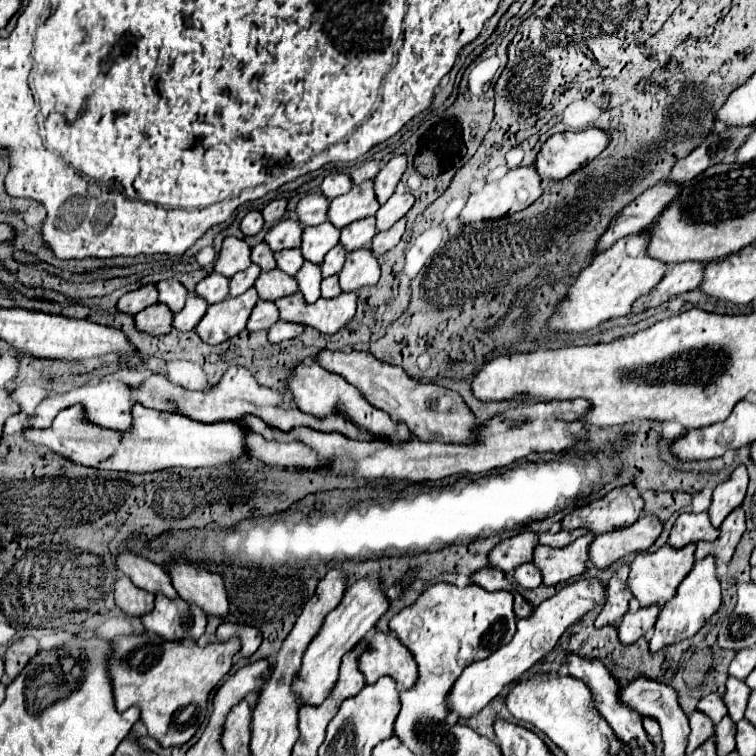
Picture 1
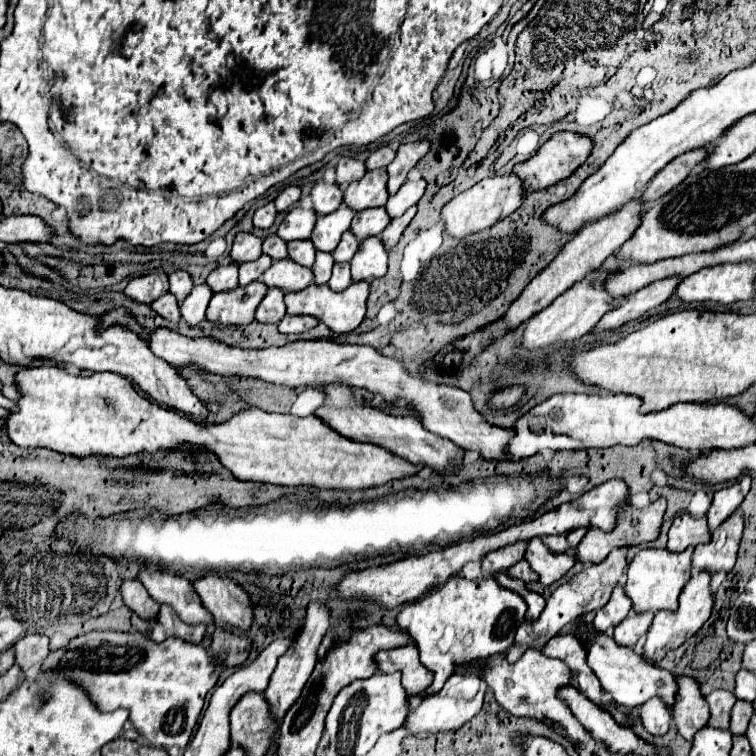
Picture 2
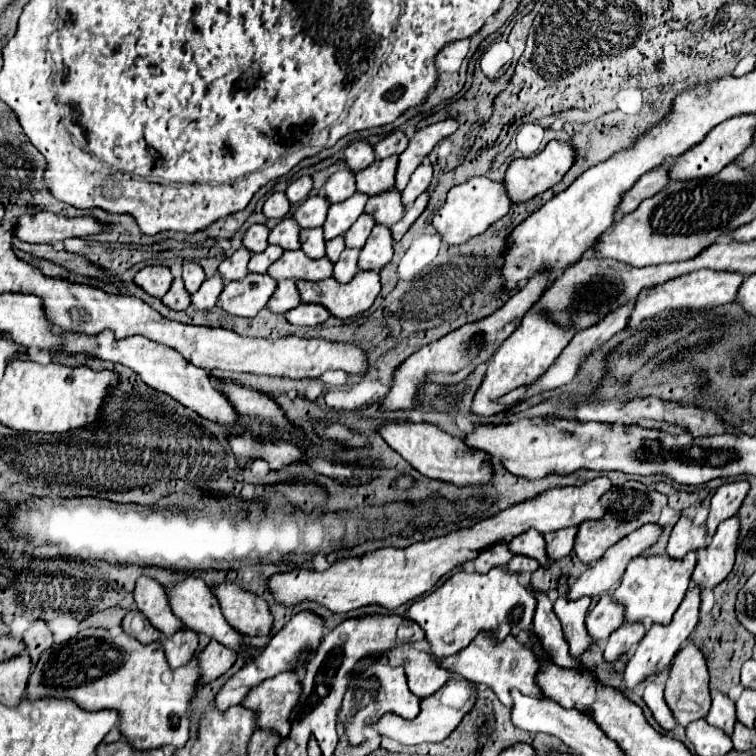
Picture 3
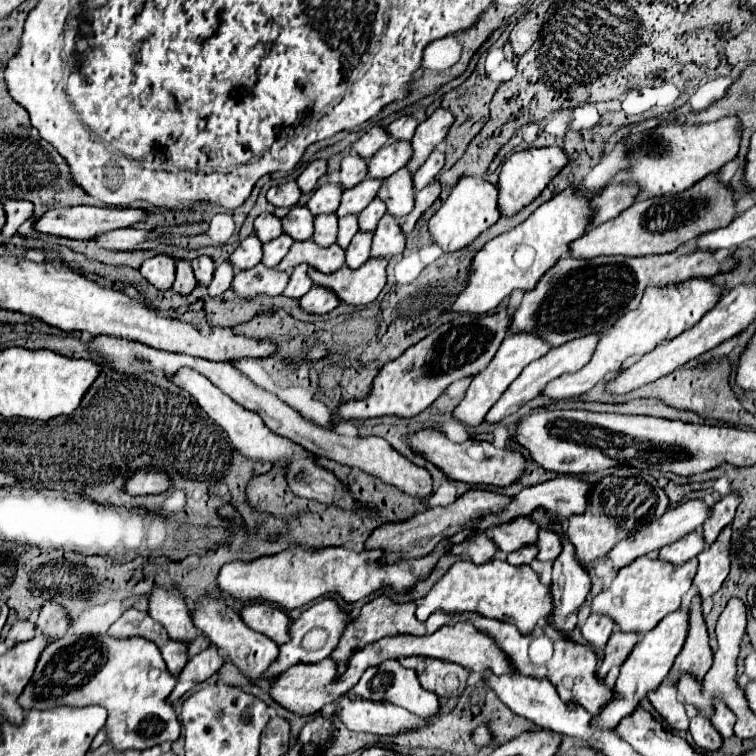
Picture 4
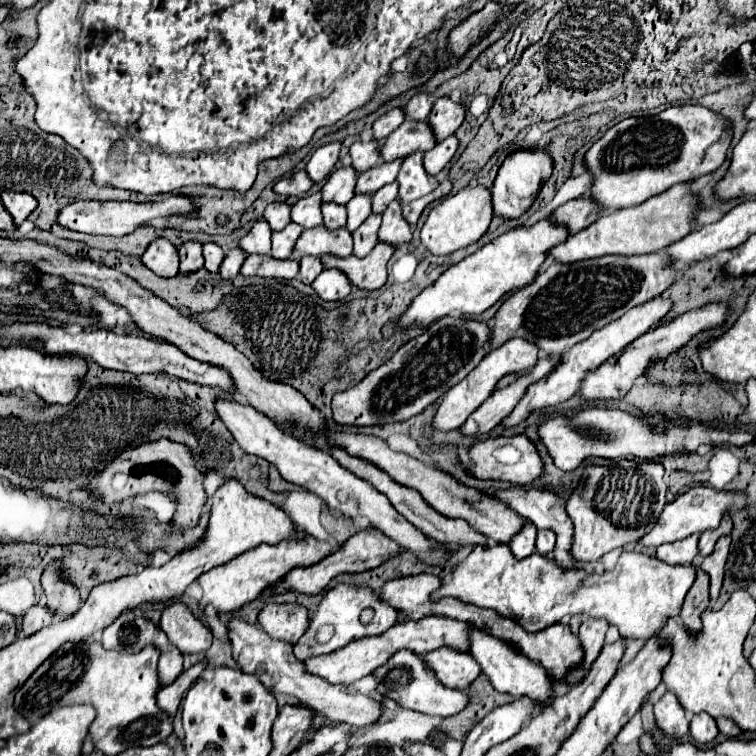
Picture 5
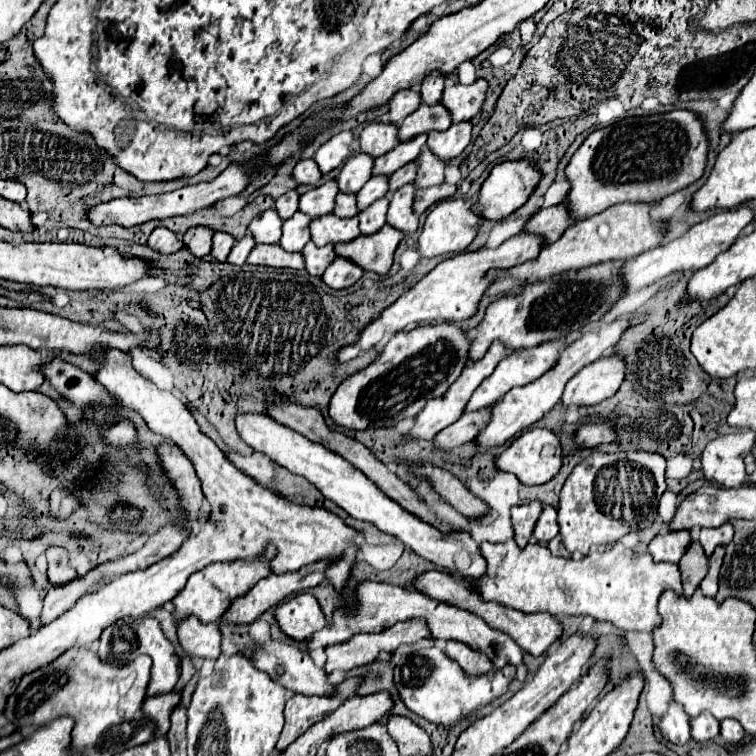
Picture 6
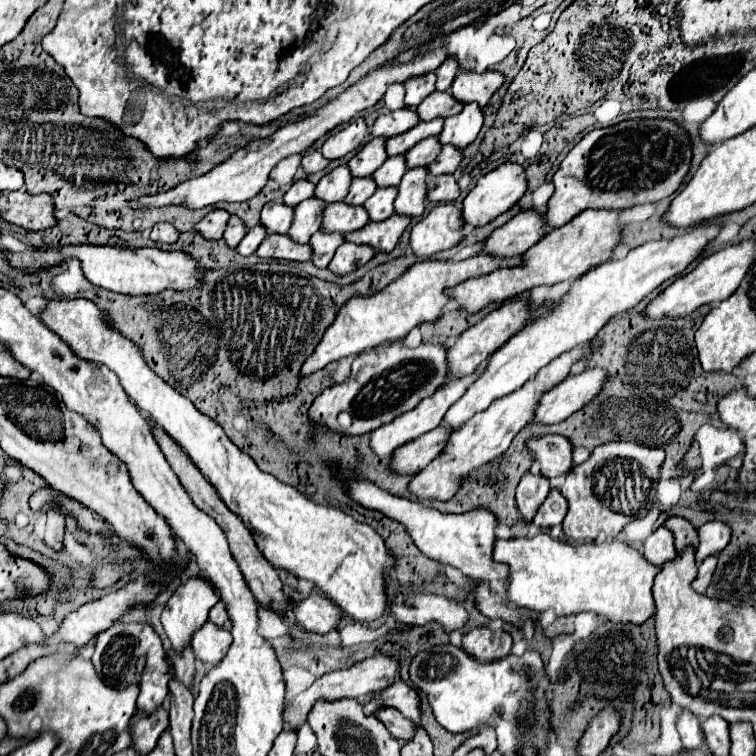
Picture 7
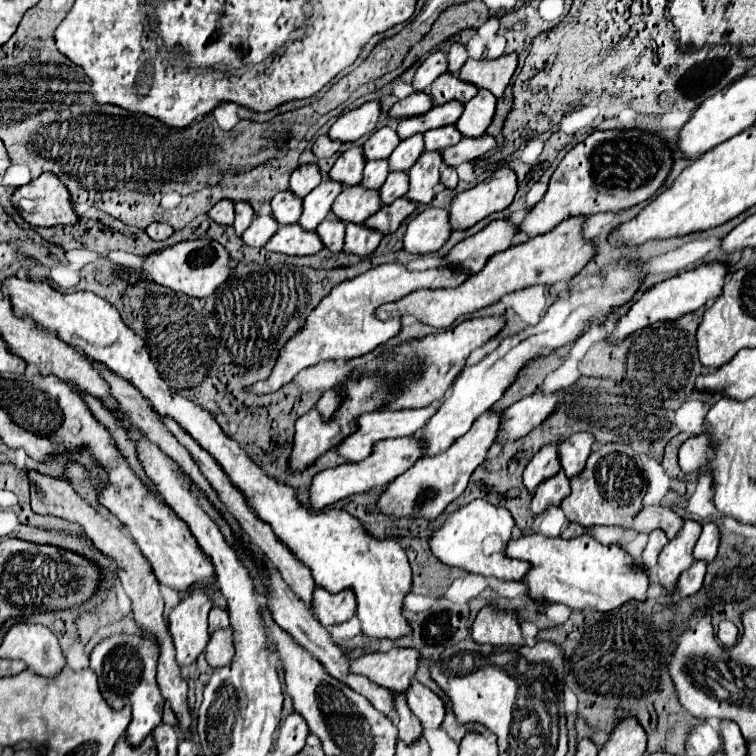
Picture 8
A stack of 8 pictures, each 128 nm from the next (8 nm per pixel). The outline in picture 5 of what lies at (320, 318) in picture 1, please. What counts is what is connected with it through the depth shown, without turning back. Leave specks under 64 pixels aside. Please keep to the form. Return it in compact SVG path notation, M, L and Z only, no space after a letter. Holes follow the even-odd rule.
M378 242L372 252L364 258L358 256L346 256L346 258L338 258L338 256L322 256L324 260L324 268L340 268L348 280L364 290L376 290L380 286L386 284L386 264L390 260L390 256L394 254L396 248L392 248L392 244L384 244Z

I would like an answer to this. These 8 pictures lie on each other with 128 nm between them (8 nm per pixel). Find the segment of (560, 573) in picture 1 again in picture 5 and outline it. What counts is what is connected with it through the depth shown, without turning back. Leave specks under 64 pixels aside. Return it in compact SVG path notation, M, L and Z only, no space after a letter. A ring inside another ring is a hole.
M330 432L330 442L336 446L346 448L352 456L360 456L372 464L376 464L378 468L382 468L384 472L388 472L398 484L408 486L418 490L424 500L438 510L440 514L448 516L448 518L462 518L466 520L474 530L482 532L484 536L494 538L496 542L504 542L508 544L510 538L516 534L516 530L522 528L524 520L518 518L516 512L504 508L504 504L500 504L498 500L494 500L492 496L486 496L484 492L476 490L476 488L468 488L464 484L460 484L456 478L452 478L450 474L432 468L420 460L416 460L414 456L408 456L404 452L394 452L390 450L388 442L378 438L378 436L364 436L364 434L346 434L346 432Z

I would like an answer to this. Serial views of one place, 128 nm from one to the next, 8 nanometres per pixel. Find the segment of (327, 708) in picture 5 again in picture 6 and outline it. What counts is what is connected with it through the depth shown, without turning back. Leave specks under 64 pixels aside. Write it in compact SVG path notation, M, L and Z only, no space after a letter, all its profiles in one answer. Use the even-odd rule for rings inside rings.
M282 642L258 644L252 654L254 664L268 672L276 682L292 688L300 694L328 694L332 692L332 684L326 678L324 668L318 668L312 658L300 652L296 646L288 646Z

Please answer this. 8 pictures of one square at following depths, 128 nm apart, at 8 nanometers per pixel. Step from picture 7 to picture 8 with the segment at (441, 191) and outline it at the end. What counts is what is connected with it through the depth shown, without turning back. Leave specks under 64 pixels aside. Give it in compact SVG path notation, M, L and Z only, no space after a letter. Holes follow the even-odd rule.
M444 166L442 168L442 180L440 180L440 184L446 186L446 188L456 188L458 174L456 174L456 168L454 166Z

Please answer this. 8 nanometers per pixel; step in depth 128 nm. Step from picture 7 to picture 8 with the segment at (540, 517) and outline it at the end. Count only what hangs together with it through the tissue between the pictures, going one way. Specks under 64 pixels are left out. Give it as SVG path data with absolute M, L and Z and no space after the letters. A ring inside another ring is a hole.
M560 470L558 474L546 478L544 482L538 484L536 494L532 498L532 512L540 514L544 512L550 504L560 504L560 500L564 496L568 496L568 488L570 488L570 478L564 474L564 470Z

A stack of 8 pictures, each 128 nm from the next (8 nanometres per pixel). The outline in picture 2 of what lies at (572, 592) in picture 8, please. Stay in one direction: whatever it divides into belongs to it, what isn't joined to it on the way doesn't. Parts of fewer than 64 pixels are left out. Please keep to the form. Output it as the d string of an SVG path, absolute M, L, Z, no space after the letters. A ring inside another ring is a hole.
M646 548L634 556L634 560L628 564L626 574L628 582L624 586L624 592L632 600L632 610L636 614L642 612L676 612L678 608L678 596L684 588L684 584L690 580L690 568L692 568L692 552L694 548L686 548L680 554L672 554L666 548ZM452 576L444 586L406 604L396 618L396 624L410 632L420 650L420 662L434 672L434 682L424 696L430 696L444 686L454 664L504 652L514 642L516 628L526 620L526 608L522 596L502 588L492 576L482 580Z

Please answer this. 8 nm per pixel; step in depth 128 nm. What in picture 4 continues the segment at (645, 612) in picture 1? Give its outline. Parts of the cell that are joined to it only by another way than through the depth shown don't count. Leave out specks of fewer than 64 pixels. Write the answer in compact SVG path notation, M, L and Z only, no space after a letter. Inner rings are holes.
M616 630L604 648L604 660L602 660L596 676L604 678L612 670L612 666L620 666L636 642L638 642L638 634L634 634L634 632L626 634L626 632Z

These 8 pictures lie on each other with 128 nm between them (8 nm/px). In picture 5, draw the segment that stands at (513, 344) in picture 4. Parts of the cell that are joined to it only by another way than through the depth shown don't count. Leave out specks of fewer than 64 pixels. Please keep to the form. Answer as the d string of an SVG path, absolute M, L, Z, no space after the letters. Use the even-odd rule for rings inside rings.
M508 340L506 344L502 344L500 348L488 352L482 362L462 380L458 382L452 390L446 392L446 396L440 400L438 408L436 408L436 414L432 418L432 428L436 430L442 430L442 432L450 432L450 430L456 430L460 428L460 424L464 424L464 420L492 394L492 388L494 384L500 380L500 376L508 374L508 372L520 372L520 370L528 370L530 366L536 364L536 354L538 354L538 348L536 344L530 344L528 340Z

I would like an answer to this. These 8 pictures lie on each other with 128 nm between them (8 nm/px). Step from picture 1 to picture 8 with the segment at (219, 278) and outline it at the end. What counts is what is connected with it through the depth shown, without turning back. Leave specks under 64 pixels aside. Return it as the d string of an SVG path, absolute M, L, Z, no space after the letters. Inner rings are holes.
M284 190L284 192L278 192L274 198L272 198L272 214L276 216L276 220L280 224L294 224L300 220L302 216L302 198L294 196L292 190Z

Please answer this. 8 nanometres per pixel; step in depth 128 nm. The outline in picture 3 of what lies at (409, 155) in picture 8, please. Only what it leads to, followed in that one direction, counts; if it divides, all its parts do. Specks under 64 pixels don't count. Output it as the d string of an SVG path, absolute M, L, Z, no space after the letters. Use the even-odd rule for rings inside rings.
M336 236L334 240L328 240L328 248L326 248L326 256L332 260L332 262L336 262L338 260L338 256L342 254L342 250L344 250L346 246L344 246L344 236Z

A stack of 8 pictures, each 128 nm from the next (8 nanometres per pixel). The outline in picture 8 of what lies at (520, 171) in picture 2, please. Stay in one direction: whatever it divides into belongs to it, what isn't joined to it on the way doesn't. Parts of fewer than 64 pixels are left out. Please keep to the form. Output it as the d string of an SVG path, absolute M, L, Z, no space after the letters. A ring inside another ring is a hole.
M500 168L474 188L458 192L448 212L452 230L466 230L492 212L504 210L514 200L516 190L516 174L510 168Z

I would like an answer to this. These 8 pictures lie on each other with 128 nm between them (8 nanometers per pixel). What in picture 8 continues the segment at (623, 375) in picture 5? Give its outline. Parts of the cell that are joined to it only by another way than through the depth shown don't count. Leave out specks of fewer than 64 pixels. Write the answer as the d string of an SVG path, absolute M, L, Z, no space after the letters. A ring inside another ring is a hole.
M560 392L556 394L532 394L524 400L512 404L500 414L500 426L496 442L508 442L518 440L526 436L536 424L542 424L546 416L550 416L560 402Z

